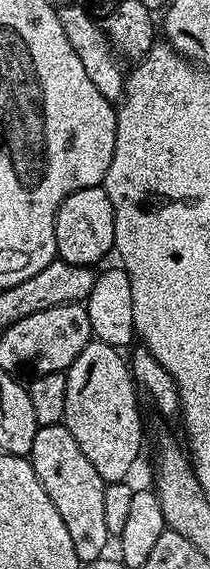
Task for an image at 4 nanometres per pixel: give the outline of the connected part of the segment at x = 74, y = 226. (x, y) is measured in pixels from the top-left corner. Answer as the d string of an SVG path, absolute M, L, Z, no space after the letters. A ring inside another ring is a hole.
M101 185L77 189L59 207L55 218L55 236L57 237L56 256L62 262L74 267L94 268L108 254L112 254L115 245L115 218L113 201Z

